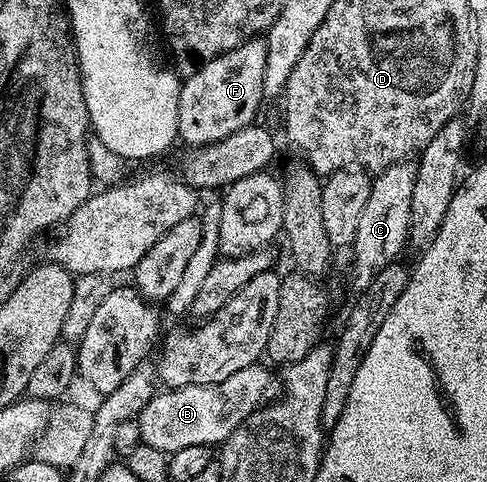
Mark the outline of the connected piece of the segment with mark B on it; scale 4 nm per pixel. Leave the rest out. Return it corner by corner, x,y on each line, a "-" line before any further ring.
263,364
241,368
241,372
233,372
233,376
217,384
164,389
145,404
137,419
143,437
142,445
164,450
168,456
193,444
218,447
253,411
275,401
280,393
280,379
273,371
266,370

